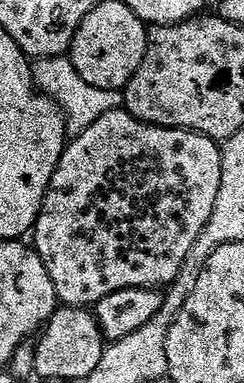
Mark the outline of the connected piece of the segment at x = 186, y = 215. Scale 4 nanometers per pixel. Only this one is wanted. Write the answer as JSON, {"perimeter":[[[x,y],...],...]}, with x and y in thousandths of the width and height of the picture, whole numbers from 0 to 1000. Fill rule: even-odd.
{"perimeter":[[[504,285],[414,300],[316,352],[328,355],[299,373],[291,366],[266,381],[254,410],[238,420],[139,595],[139,616],[148,614],[139,650],[172,671],[205,713],[205,728],[221,734],[234,783],[270,802],[357,804],[365,796],[410,791],[418,775],[451,775],[451,765],[484,765],[500,755],[553,749],[656,755],[676,744],[701,744],[730,723],[779,650],[795,650],[795,634],[811,629],[828,598],[844,598],[877,556],[877,535],[893,525],[893,493],[910,483],[906,376],[852,352],[811,350],[807,342],[742,342],[730,332],[631,332],[615,321],[549,308]]]}

